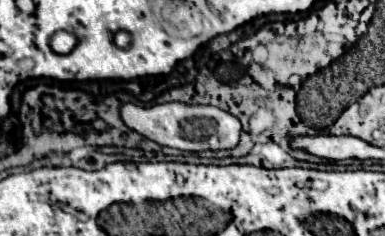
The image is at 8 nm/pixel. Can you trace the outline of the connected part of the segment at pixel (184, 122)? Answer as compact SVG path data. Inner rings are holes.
M126 103L122 107L122 119L130 129L142 133L144 137L160 145L174 147L180 151L190 151L190 153L208 151L208 149L212 151L234 149L240 143L240 131L242 131L242 125L234 115L212 105L164 103L164 105L154 105L154 107L140 107L134 103Z

